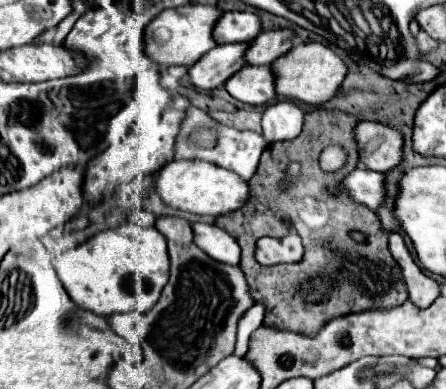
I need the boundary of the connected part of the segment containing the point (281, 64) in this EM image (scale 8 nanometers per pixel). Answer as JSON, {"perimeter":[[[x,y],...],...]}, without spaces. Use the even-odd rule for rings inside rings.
{"perimeter":[[[320,42],[301,43],[295,46],[285,56],[273,62],[273,70],[277,72],[275,90],[279,96],[289,100],[299,100],[311,106],[321,106],[323,102],[331,100],[347,74],[345,62],[335,54],[332,48]]]}

